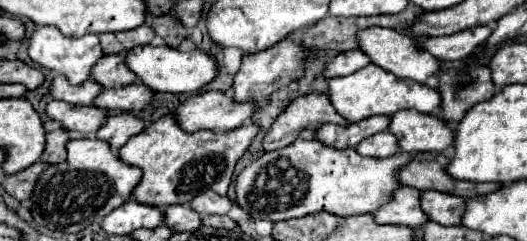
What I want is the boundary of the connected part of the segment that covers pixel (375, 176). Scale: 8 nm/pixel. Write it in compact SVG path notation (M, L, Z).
M295 139L283 149L263 153L257 161L247 165L235 179L235 203L249 215L249 219L293 219L319 211L337 217L351 217L361 213L375 213L387 197L401 185L395 181L399 165L405 165L411 153L399 153L387 159L363 157L355 149L331 149L319 141Z

